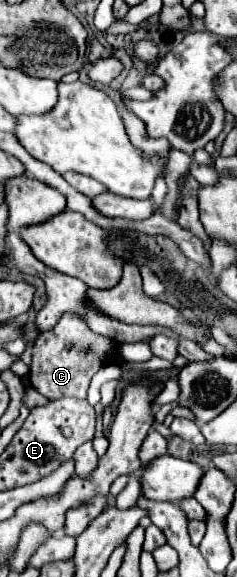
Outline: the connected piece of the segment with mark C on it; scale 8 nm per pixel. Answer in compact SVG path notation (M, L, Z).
M66 313L62 315L62 319L56 323L54 329L40 333L36 337L32 365L30 365L30 385L50 401L60 397L86 399L90 379L108 361L114 349L116 345L110 337L92 333L90 329L86 329L82 317L74 313Z

